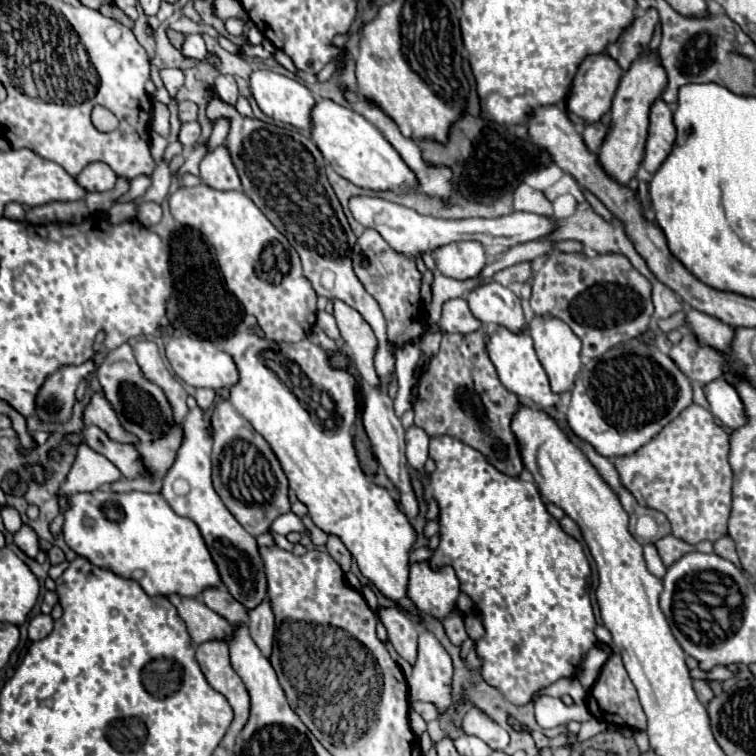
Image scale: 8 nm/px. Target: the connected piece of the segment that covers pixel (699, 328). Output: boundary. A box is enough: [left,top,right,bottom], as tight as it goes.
[687,311,733,351]

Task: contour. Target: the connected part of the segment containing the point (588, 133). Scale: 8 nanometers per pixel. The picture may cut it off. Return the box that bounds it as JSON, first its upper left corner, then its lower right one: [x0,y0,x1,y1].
[581,123,607,153]

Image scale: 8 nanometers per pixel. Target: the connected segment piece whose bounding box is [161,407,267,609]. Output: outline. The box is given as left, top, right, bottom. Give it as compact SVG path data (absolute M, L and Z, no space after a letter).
M199 407L191 409L183 421L183 441L177 451L175 463L165 475L161 495L171 505L171 509L183 517L189 517L201 529L201 535L219 567L221 581L227 591L243 603L243 607L253 609L267 595L267 579L263 573L263 557L255 537L251 537L237 519L225 509L223 501L217 497L211 483L211 425Z

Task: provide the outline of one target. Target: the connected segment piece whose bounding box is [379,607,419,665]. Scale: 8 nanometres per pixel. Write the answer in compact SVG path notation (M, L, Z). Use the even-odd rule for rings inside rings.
M379 607L379 619L383 621L395 651L413 665L417 657L417 635L419 635L415 623L393 607Z

